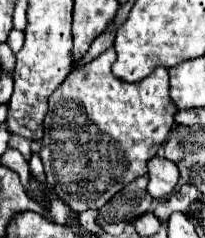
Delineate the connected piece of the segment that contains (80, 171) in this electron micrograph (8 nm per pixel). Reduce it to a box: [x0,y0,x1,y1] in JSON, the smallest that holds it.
[41,49,179,213]

